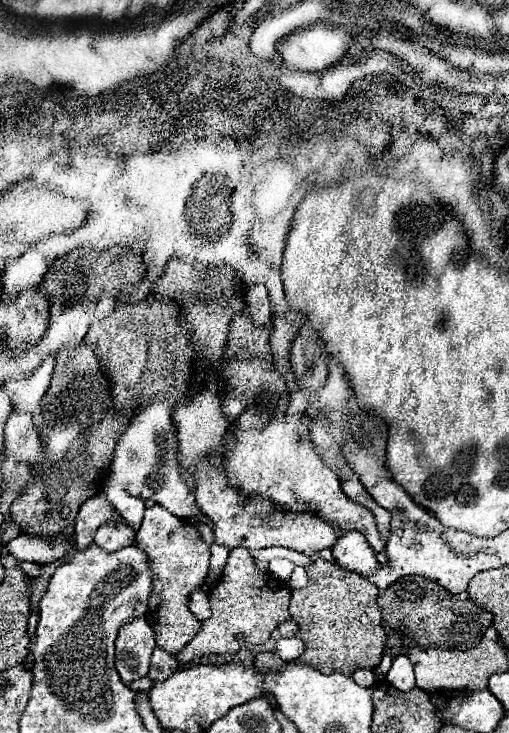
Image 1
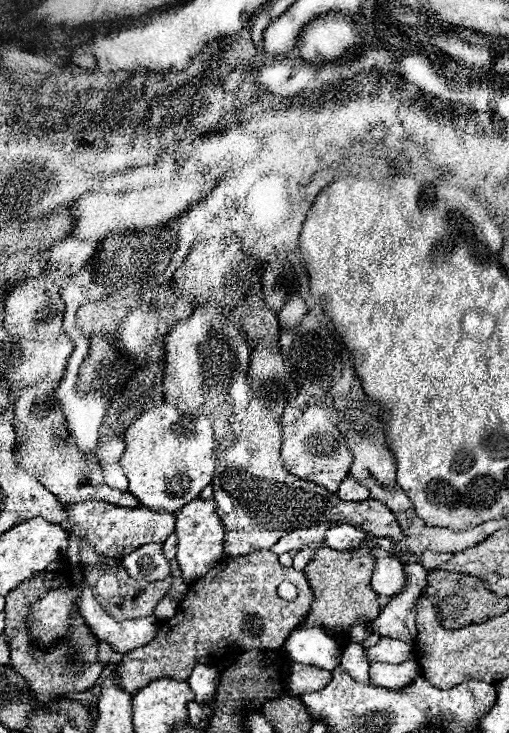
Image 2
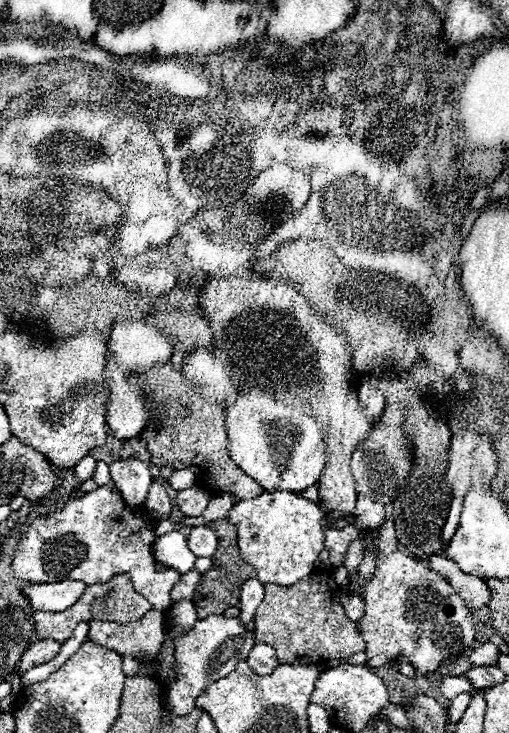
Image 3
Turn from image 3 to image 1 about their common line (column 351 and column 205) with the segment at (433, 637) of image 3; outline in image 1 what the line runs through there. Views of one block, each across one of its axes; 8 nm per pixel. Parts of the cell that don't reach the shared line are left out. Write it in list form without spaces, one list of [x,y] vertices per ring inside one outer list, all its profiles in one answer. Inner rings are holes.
[[[162,506],[146,508],[144,522],[136,532],[136,546],[150,556],[150,566],[154,572],[154,586],[150,594],[150,604],[146,620],[156,634],[156,646],[170,654],[180,652],[196,632],[200,630],[200,620],[188,608],[188,596],[204,584],[210,562],[210,548],[204,544],[196,526],[172,516]]]

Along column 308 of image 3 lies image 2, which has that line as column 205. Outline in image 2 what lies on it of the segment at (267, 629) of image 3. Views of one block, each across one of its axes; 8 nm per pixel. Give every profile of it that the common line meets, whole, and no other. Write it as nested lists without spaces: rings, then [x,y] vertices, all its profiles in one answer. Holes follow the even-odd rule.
[[[258,550],[248,556],[238,556],[238,558],[222,558],[200,582],[192,584],[186,598],[180,602],[176,614],[170,620],[164,620],[158,624],[158,636],[136,650],[130,650],[124,654],[118,672],[120,672],[120,686],[128,692],[134,694],[152,680],[158,678],[176,678],[176,680],[188,680],[196,664],[208,664],[216,666],[222,662],[224,656],[240,656],[246,650],[252,648],[266,648],[266,650],[276,650],[284,644],[284,640],[290,636],[290,632],[298,626],[302,616],[308,614],[310,604],[314,596],[310,592],[310,584],[304,578],[302,572],[296,572],[294,568],[284,568],[278,564],[278,556],[272,554],[270,550]],[[280,582],[292,582],[298,588],[298,598],[288,602],[282,600],[276,592]]]

